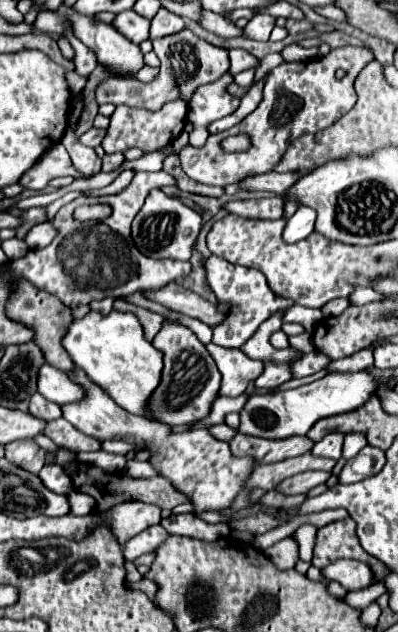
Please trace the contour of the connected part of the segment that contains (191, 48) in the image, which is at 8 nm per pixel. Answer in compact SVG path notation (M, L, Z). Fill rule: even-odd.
M180 31L162 39L152 41L154 53L160 59L160 73L152 83L142 83L134 79L118 79L118 77L108 77L102 79L100 85L96 87L96 101L98 105L102 103L112 103L112 105L128 105L128 107L138 107L138 109L148 109L148 111L158 111L170 101L182 99L190 103L194 91L200 85L212 83L218 77L222 77L228 67L228 51L224 47L216 47L206 43L204 39L196 37L192 31Z

